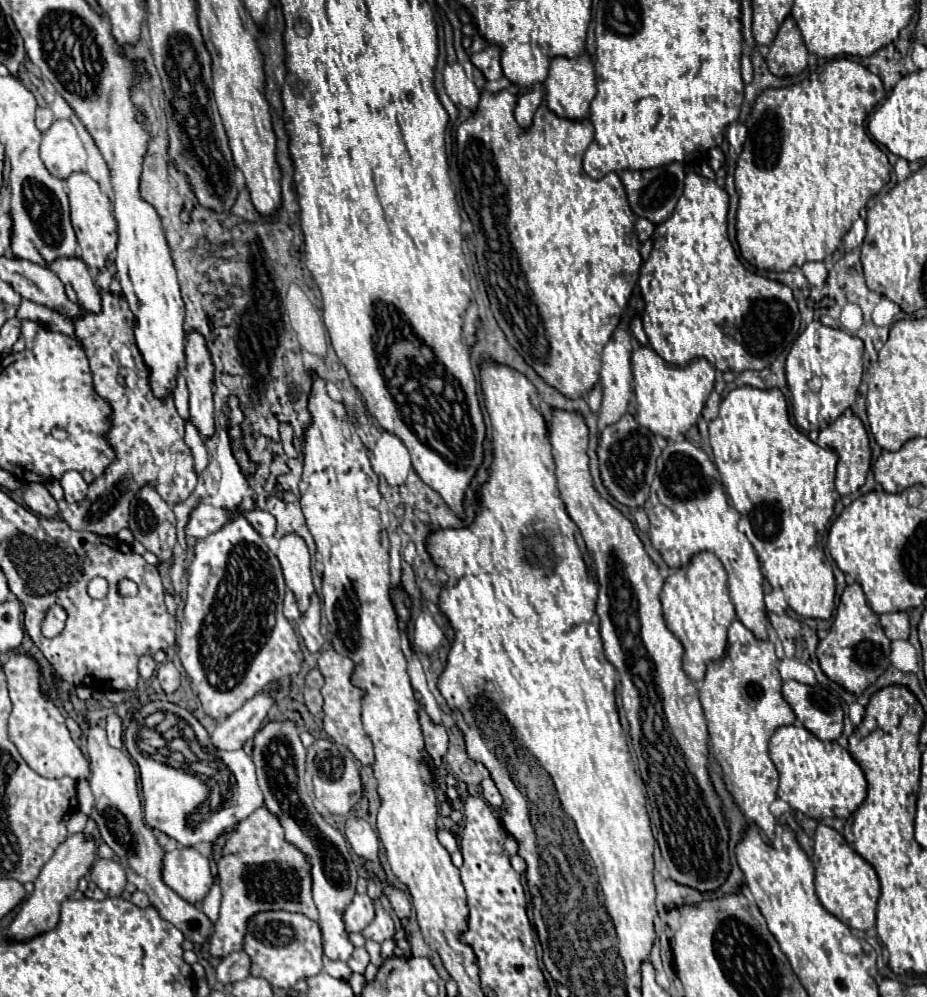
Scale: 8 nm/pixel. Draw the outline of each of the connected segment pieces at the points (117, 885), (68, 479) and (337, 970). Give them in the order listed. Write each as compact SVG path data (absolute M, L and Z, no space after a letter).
M96 859L90 871L90 879L108 895L118 897L126 885L126 873L114 859Z
M66 471L64 477L60 479L62 489L64 489L64 499L68 503L76 503L82 501L88 493L88 483L84 481L84 477L78 471Z
M324 957L324 969L328 975L336 977L336 979L342 979L342 981L350 981L350 975L352 975L352 969L348 967L348 963L332 963L330 959Z

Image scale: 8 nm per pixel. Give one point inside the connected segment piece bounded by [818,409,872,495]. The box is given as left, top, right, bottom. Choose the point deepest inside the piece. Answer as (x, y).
(847, 436)

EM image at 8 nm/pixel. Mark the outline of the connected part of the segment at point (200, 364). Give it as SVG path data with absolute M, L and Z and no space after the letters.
M192 331L186 337L186 383L190 391L190 419L200 435L214 433L214 405L212 405L212 379L214 363L202 333Z

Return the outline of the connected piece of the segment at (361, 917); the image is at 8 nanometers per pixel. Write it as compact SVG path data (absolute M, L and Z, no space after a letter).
M356 895L344 911L344 925L350 933L362 933L374 919L374 901L368 895Z

